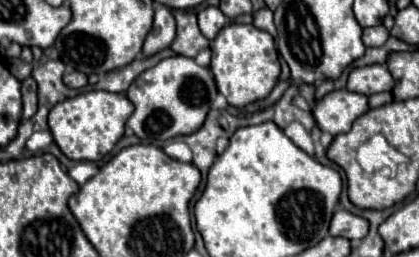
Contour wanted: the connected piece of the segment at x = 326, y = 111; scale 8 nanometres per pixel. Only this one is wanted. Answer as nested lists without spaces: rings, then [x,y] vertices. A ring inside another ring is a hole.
[[[337,90],[317,102],[313,116],[323,132],[331,132],[333,136],[337,136],[351,130],[351,124],[367,110],[369,110],[369,104],[365,94]]]

